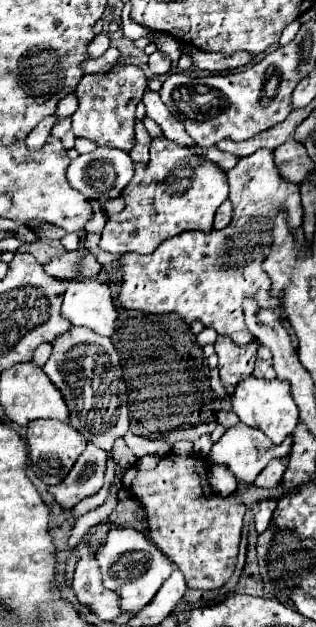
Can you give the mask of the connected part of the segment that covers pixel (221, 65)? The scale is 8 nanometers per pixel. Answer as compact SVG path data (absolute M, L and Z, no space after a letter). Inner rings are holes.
M184 46L182 52L192 54L192 62L194 62L196 68L208 70L208 72L214 72L214 74L234 70L234 68L244 66L252 60L252 54L248 54L248 52L234 52L234 54L226 56L222 52L204 52L204 50L198 50L194 46Z

